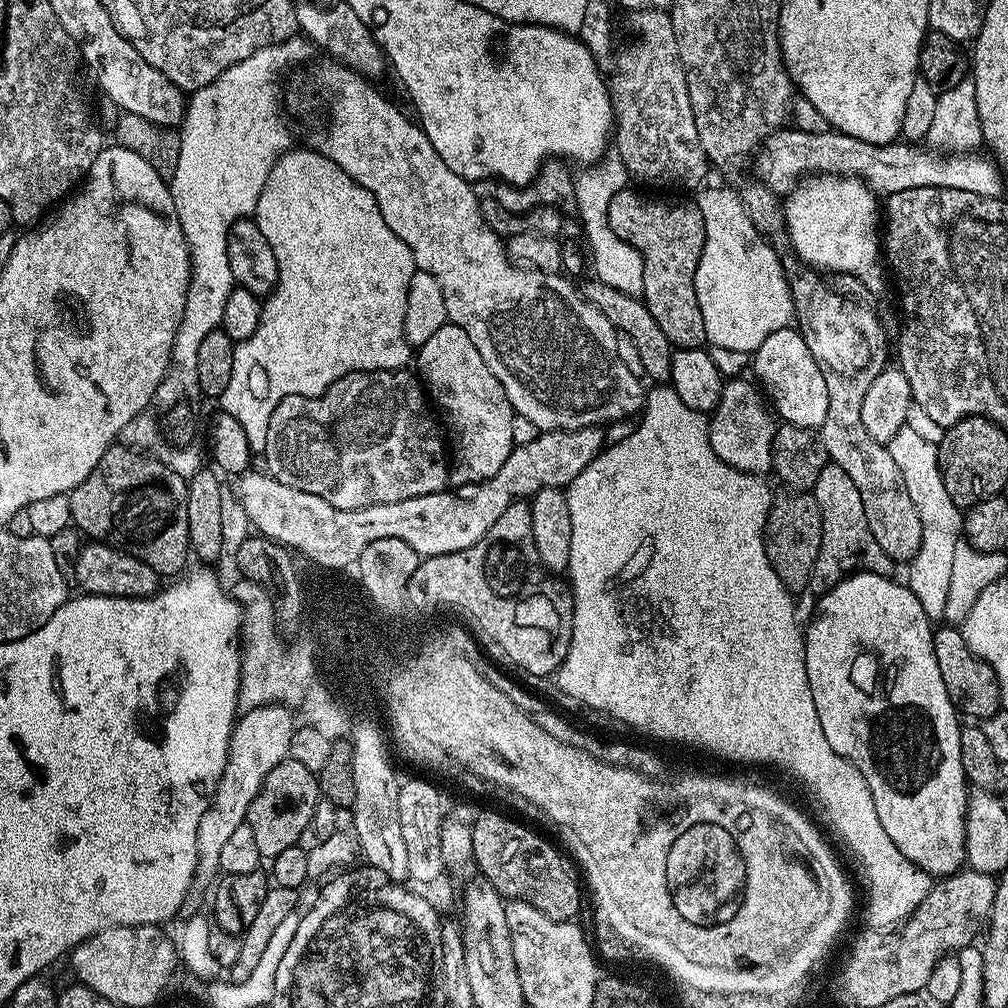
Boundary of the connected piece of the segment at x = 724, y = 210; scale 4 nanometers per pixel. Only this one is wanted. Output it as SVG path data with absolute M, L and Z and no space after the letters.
M701 187L695 193L695 196L697 196L694 197L696 209L702 214L702 222L704 223L704 245L702 246L702 258L698 262L698 270L694 278L694 290L698 294L698 306L702 310L702 322L706 322L707 343L709 345L713 344L716 348L725 348L728 352L748 352L748 354L752 354L755 353L758 346L762 346L762 342L766 342L766 338L770 338L770 334L774 334L774 330L782 330L793 323L796 311L792 305L790 276L789 273L784 273L784 268L780 265L779 254L768 245L771 243L752 225L752 219L748 217L748 211L744 208L743 199L739 195L734 196L728 188L708 187Z

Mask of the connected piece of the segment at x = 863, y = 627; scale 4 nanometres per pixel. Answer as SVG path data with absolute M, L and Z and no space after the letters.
M856 572L838 581L833 588L827 589L819 597L816 613L812 621L806 624L802 635L804 638L804 661L806 662L806 678L810 682L810 694L814 698L814 710L818 710L818 722L822 722L822 734L826 734L826 742L839 756L844 756L866 778L866 786L870 790L870 798L874 798L874 810L878 810L878 822L882 822L882 830L890 834L890 842L902 850L910 862L914 862L921 870L933 878L950 876L961 871L965 863L964 854L964 819L968 805L970 785L964 779L962 770L962 752L960 746L961 717L952 705L950 694L946 694L946 682L942 682L942 673L938 671L938 658L934 658L933 621L929 620L926 610L922 610L922 602L914 598L907 583L896 581L896 578Z

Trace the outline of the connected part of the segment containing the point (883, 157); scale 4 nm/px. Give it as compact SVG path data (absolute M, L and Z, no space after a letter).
M792 126L787 130L772 133L766 141L766 146L755 153L755 179L777 194L791 192L809 174L839 174L863 180L873 192L884 198L898 190L953 188L970 190L970 194L986 198L1001 199L1005 195L1005 173L991 155L979 156L980 154L976 150L941 154L931 147L917 146L912 142L871 144L835 130L807 132Z

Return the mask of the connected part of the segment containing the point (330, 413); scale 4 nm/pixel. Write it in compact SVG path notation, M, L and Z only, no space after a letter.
M408 370L352 372L334 382L321 396L282 398L274 414L270 414L266 430L262 459L268 463L267 475L306 494L318 494L318 498L326 498L338 510L358 510L445 491L450 480L446 444L440 441L428 408L421 381Z

